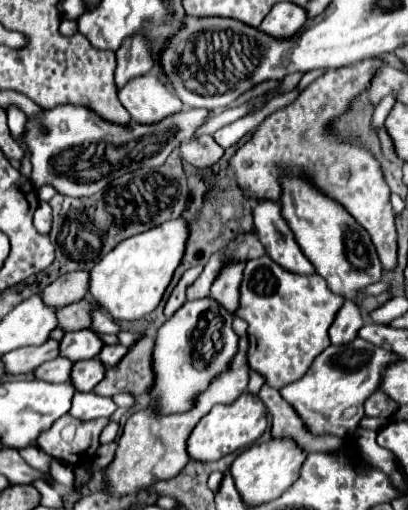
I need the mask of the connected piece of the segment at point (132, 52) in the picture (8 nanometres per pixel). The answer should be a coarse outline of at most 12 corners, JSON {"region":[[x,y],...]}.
{"region":[[127,38],[117,50],[115,86],[153,70],[149,42]]}

